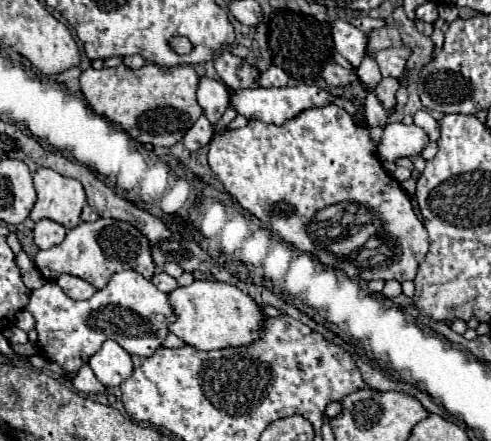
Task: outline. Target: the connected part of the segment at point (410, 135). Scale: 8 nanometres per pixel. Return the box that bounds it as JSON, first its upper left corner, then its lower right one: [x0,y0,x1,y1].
[378,123,428,161]

